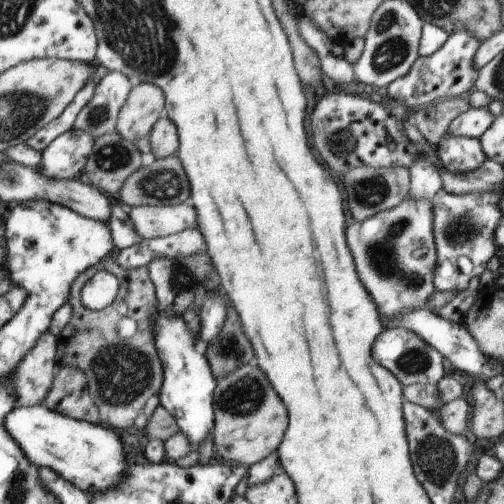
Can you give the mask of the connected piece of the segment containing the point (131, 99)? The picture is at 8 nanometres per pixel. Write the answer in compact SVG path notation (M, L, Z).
M147 82L132 84L126 102L118 112L115 131L123 140L135 143L162 117L159 110L163 110L163 96L157 86Z

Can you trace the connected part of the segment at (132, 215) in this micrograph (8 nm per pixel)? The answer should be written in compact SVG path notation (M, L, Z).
M187 204L141 205L130 207L126 212L141 239L174 235L195 222L195 212Z

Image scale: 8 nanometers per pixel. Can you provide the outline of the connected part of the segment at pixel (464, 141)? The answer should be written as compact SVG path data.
M443 136L437 152L441 166L451 174L469 174L486 158L479 140L465 136Z

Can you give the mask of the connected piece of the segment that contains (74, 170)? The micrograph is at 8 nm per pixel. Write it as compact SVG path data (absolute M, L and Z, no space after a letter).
M72 128L59 135L40 153L39 163L34 169L45 178L71 180L84 171L93 146L94 138L87 132Z

